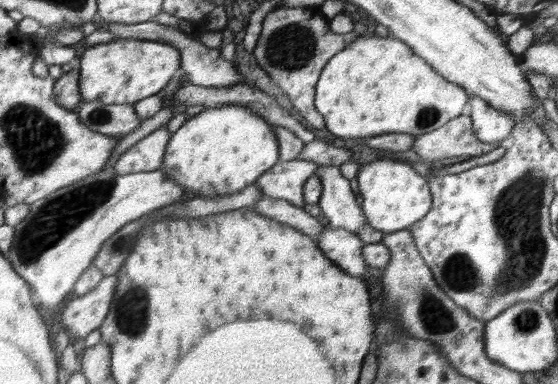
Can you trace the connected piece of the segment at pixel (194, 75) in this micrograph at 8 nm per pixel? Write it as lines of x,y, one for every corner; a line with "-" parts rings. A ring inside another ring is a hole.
154,19
143,23
122,24
114,21
105,21
99,25
99,28
104,28
113,33
116,39
133,38
140,40
153,40
165,42
166,44
176,46
180,51
181,67
186,71
189,77
188,81
192,84
203,87
231,87
242,82
238,76
238,71
233,67
229,60
223,59
220,54
220,48
208,48
199,42
198,39
193,39
187,33
181,32
178,28
173,28
167,25
161,25

